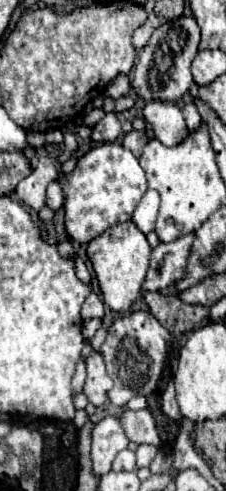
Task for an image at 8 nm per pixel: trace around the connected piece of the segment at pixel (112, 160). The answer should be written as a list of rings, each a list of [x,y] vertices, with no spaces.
[[[101,144],[79,158],[77,168],[61,182],[65,194],[65,228],[75,242],[89,242],[111,224],[131,218],[141,196],[147,192],[143,168],[131,150],[121,144]]]

